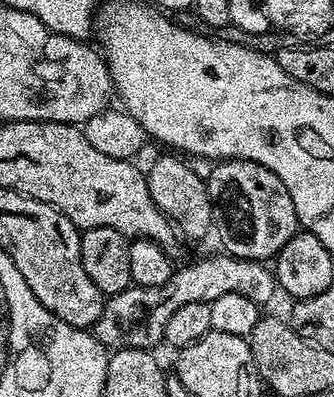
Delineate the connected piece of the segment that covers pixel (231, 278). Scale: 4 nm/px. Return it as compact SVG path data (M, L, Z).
M224 252L201 258L198 262L189 262L186 266L178 265L171 280L167 280L167 284L159 284L159 288L132 285L122 294L108 295L99 320L91 327L91 333L110 351L123 348L152 351L157 348L153 346L162 345L167 320L171 320L172 313L183 308L183 304L214 302L219 300L219 296L227 296L227 292L239 292L239 296L247 296L247 300L258 304L271 301L279 287L274 271L265 266L268 265L264 261L234 258Z

